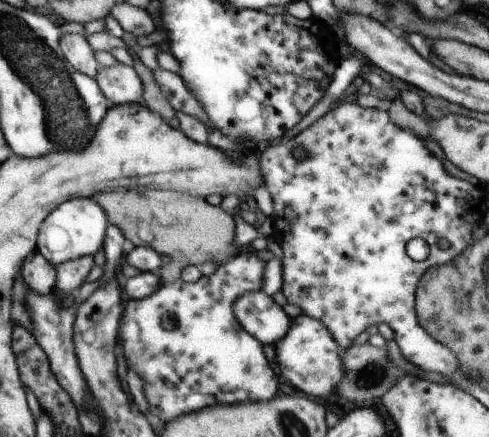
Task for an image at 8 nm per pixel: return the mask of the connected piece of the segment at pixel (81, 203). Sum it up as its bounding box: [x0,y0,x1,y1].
[35,197,107,269]

